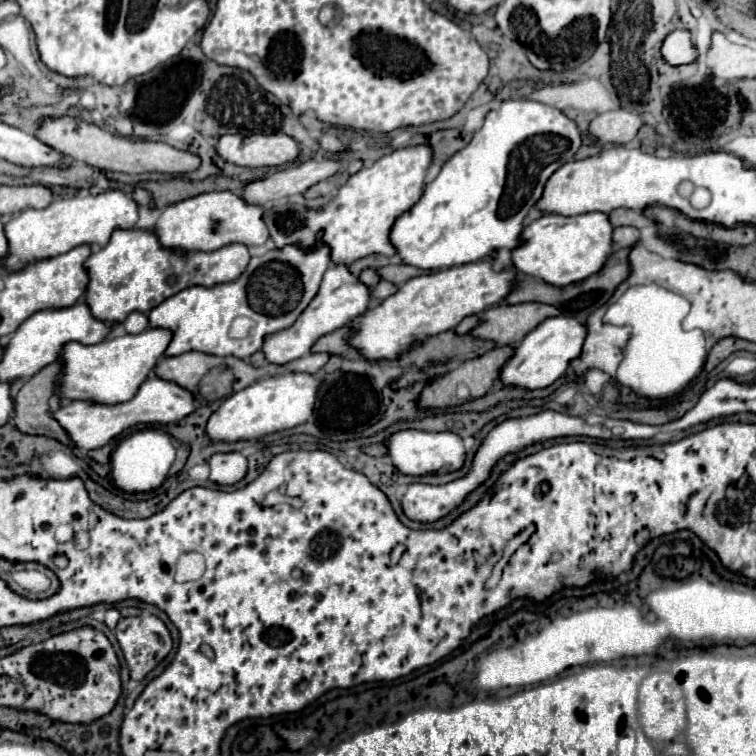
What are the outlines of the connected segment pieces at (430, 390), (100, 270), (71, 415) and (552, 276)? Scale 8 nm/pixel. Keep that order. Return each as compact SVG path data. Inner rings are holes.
M498 346L492 352L486 352L484 356L478 356L478 358L472 358L472 360L460 364L458 368L440 376L440 380L434 380L432 384L424 386L424 398L420 400L420 406L448 408L448 406L460 406L474 398L482 398L500 380L500 370L512 356L514 356L514 350L510 346Z
M146 228L116 230L110 242L86 260L90 284L86 290L86 304L98 320L108 324L124 322L130 312L148 314L166 298L178 294L188 286L212 286L218 282L232 282L248 266L250 254L244 244L228 244L214 252L180 252L164 248L158 236Z
M158 376L148 378L140 386L136 396L128 402L108 406L108 404L100 404L100 402L74 400L74 402L60 408L61 403L62 399L59 396L52 396L49 400L50 410L54 412L56 420L60 420L60 426L68 432L68 436L72 436L76 446L82 450L102 448L110 440L114 440L116 436L120 436L124 430L128 430L132 426L138 426L138 424L164 424L164 426L178 424L180 420L184 420L186 416L196 412L196 400L194 400L194 394L190 390L178 386L176 382L162 380ZM57 410L58 412L55 412Z
M602 212L578 216L544 214L524 230L524 244L512 250L512 262L518 272L538 276L548 284L568 286L604 268L608 256L612 254L612 232L614 226L610 224L608 214Z

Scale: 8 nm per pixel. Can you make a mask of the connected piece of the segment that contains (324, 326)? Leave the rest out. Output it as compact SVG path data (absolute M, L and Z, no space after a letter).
M332 264L324 274L316 300L312 300L312 304L304 310L304 316L300 316L300 320L296 320L292 328L276 332L276 336L268 336L268 340L264 340L262 350L266 354L266 360L274 364L286 364L310 354L310 348L316 344L316 340L364 316L366 310L370 308L370 302L372 302L372 288L360 282L360 278L352 274L346 264Z

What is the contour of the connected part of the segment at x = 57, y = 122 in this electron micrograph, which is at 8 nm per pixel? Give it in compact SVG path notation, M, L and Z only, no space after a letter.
M46 116L40 120L36 128L36 138L40 138L44 144L52 146L54 150L72 156L78 162L86 162L100 170L114 170L114 172L128 172L128 174L140 174L140 172L164 172L164 174L182 174L198 168L200 158L190 152L176 150L164 142L148 142L148 140L130 140L124 136L110 134L108 130L84 122L80 118L70 116Z

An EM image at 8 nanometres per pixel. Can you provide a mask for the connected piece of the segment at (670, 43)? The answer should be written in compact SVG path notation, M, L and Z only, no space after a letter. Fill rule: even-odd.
M690 30L668 32L660 46L660 54L670 66L682 66L700 60L700 50L694 46Z

